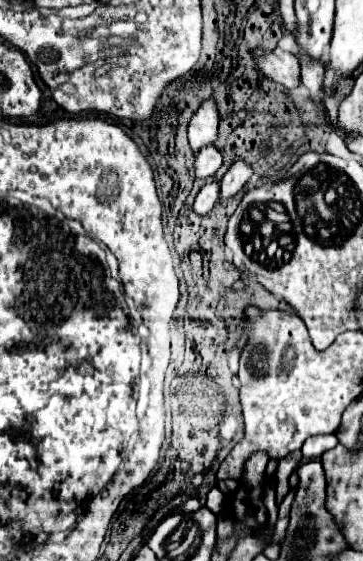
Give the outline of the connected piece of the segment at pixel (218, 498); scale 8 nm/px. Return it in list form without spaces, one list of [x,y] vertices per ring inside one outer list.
[[[213,486],[213,488],[209,490],[209,494],[207,494],[205,506],[207,506],[213,514],[221,514],[221,512],[223,512],[223,506],[225,506],[225,494],[223,494],[217,486]]]

